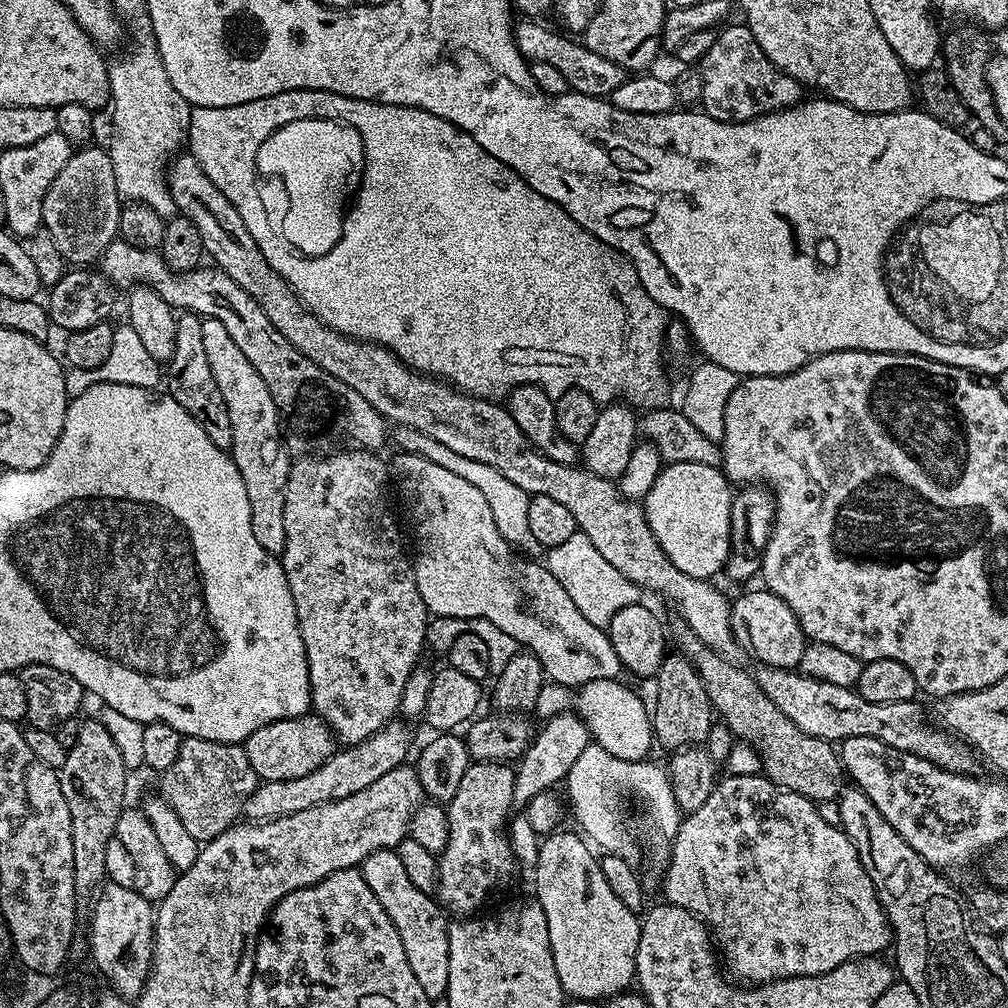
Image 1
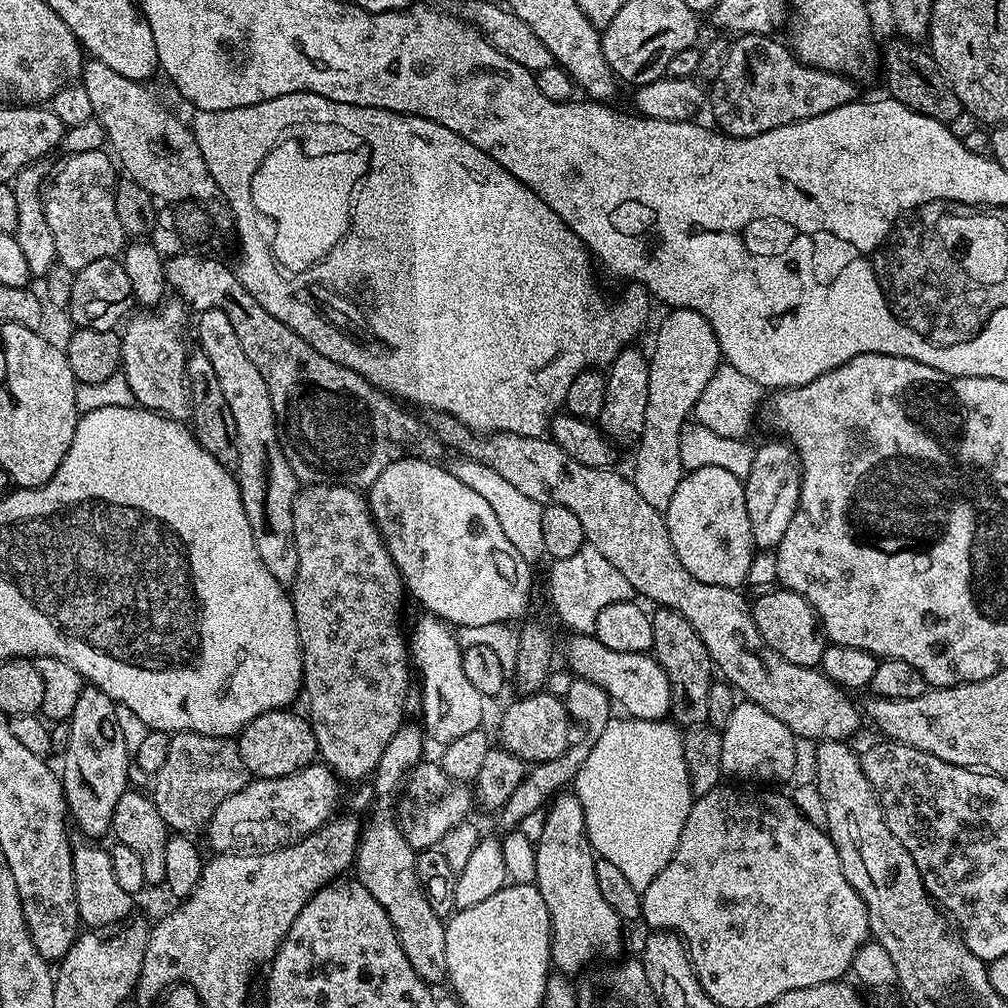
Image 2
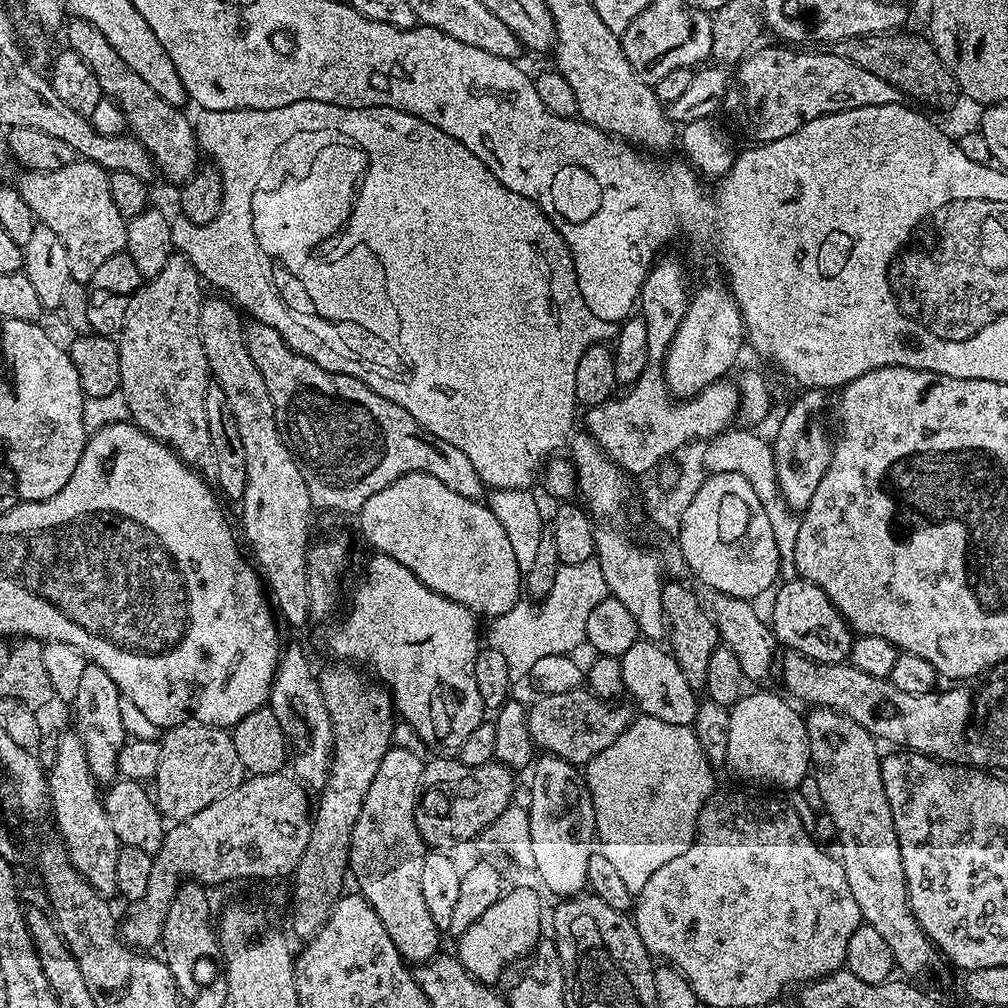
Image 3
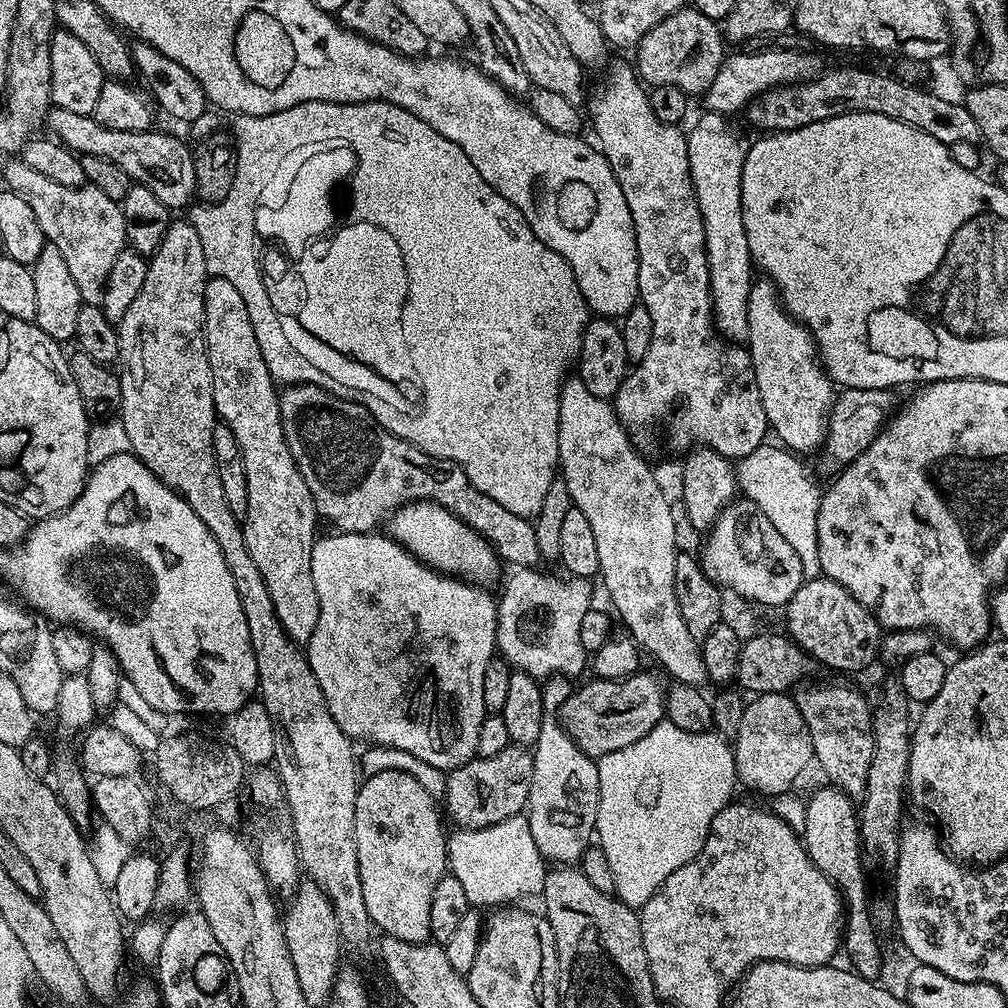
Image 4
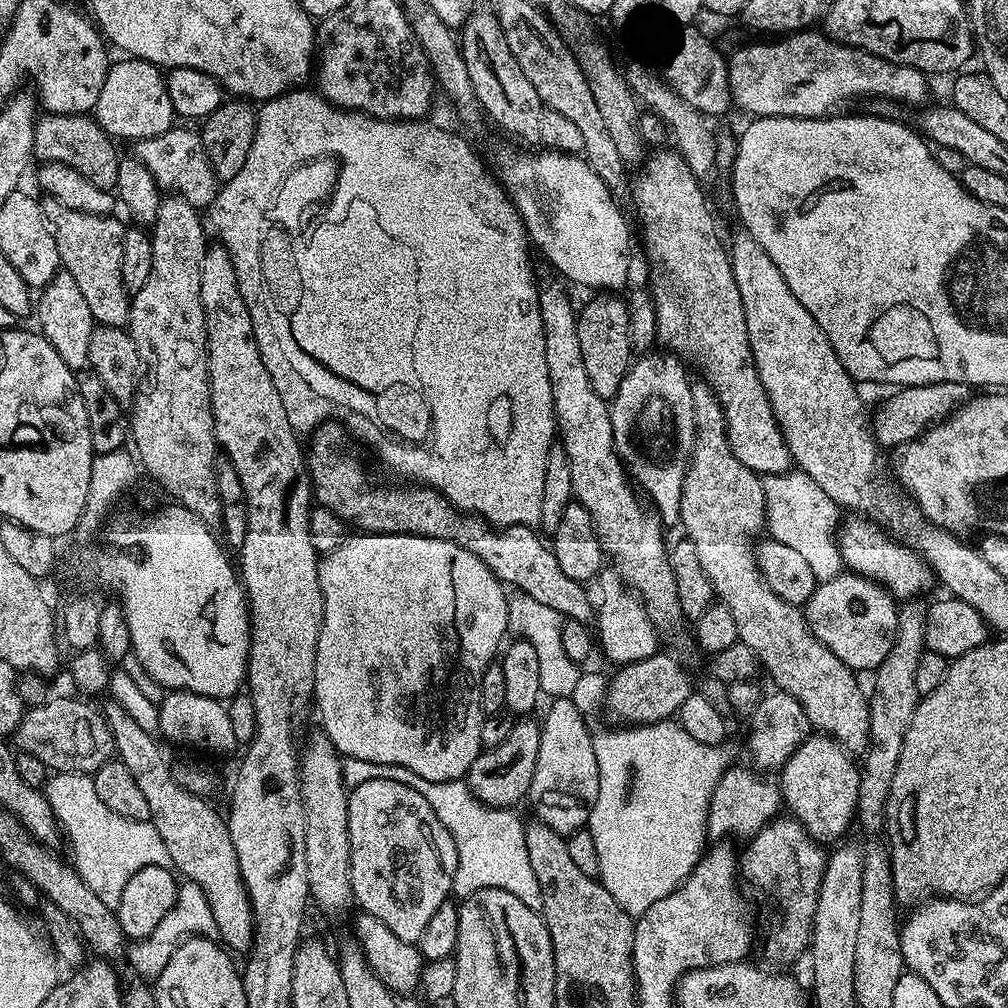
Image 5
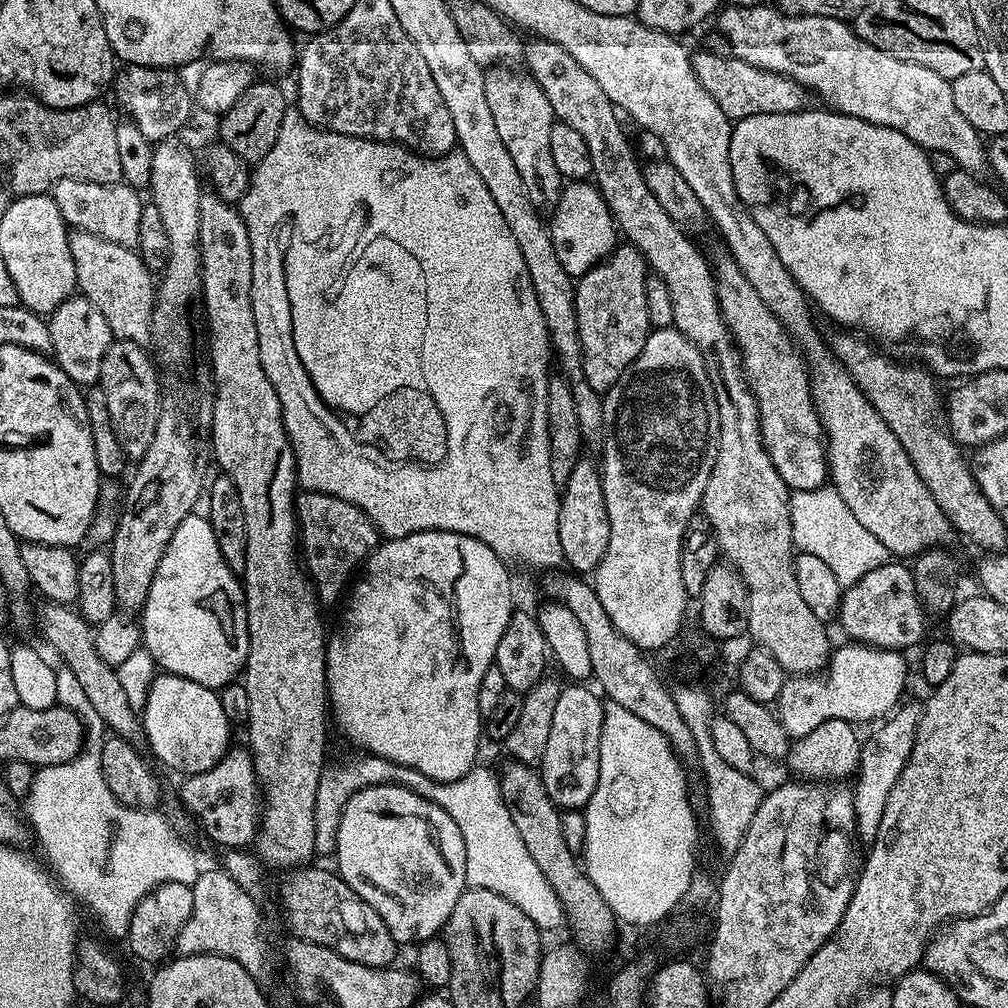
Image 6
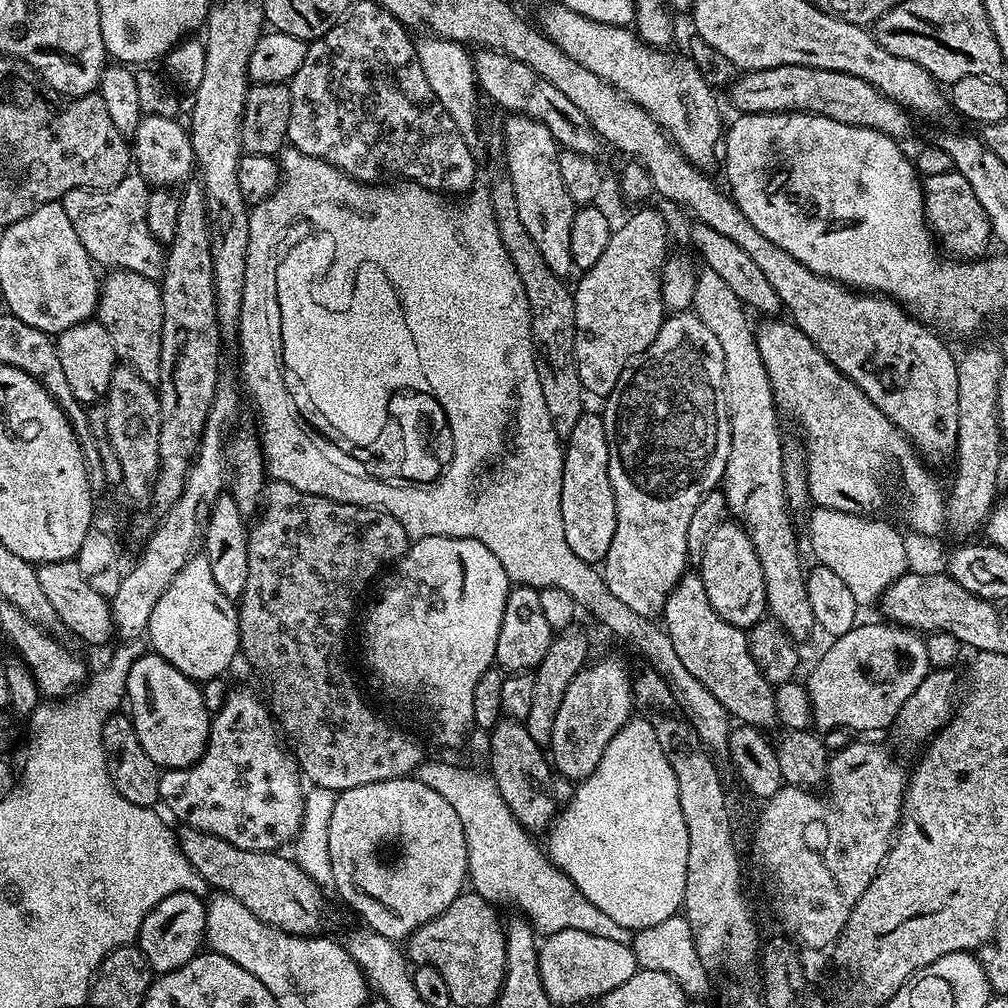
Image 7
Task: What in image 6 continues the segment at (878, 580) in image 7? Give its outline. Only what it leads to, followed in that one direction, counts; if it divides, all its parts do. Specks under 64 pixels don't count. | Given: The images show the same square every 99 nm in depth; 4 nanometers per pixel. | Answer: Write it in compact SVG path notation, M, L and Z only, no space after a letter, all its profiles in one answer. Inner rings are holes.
M831 486L792 492L788 498L790 506L790 526L792 542L800 552L815 554L830 566L834 578L842 586L857 584L870 570L889 563L890 554L854 514L850 514L848 504L842 502L839 491Z

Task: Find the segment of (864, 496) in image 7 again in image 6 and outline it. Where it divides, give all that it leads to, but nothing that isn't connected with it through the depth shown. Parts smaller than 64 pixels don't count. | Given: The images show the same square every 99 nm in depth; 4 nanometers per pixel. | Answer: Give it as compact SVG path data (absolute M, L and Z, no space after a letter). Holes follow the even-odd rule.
M721 250L711 254L710 265L712 274L716 277L716 297L720 303L720 313L733 340L736 341L736 351L742 357L744 375L760 411L760 439L764 442L770 462L774 462L774 470L778 470L782 482L786 482L786 486L792 492L825 487L829 479L830 463L826 455L826 437L820 426L821 417L812 405L814 388L809 381L808 370L801 353L780 325L780 320L774 318L768 304L762 302L762 298L758 298L758 290L754 290L754 286L746 282L746 274L742 274L738 262L734 262L728 251Z

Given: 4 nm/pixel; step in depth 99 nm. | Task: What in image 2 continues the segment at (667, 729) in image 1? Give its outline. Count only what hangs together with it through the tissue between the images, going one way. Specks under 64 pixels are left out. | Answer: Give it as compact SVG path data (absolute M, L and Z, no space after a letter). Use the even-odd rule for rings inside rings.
M657 607L651 613L653 626L653 644L651 655L666 670L666 678L670 678L672 687L671 719L685 729L703 725L708 719L706 714L706 697L710 695L710 686L714 679L714 665L706 650L702 638L698 638L698 630L682 618L673 608Z

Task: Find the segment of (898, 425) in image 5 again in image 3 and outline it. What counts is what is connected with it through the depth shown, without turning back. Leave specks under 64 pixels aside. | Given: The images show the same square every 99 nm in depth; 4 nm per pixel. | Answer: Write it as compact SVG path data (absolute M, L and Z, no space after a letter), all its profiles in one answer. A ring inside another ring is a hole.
M809 388L799 394L801 396L785 410L776 428L776 437L770 440L780 496L796 514L802 514L806 506L810 506L810 498L814 498L814 490L818 490L818 482L822 482L822 474L830 464L834 443L833 437L828 437L827 430L816 421L824 412L825 389Z

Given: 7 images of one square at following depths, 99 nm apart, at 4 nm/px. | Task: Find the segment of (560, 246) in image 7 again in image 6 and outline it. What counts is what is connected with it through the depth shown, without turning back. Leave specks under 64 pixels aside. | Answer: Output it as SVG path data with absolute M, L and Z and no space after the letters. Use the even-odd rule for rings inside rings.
M493 66L484 73L486 86L486 102L490 105L490 114L494 118L494 127L510 153L518 174L522 174L522 182L537 197L559 197L562 191L562 177L558 174L558 166L554 166L554 158L550 151L550 130L554 123L552 107L544 91L536 85L535 80L527 74L509 74L499 67Z

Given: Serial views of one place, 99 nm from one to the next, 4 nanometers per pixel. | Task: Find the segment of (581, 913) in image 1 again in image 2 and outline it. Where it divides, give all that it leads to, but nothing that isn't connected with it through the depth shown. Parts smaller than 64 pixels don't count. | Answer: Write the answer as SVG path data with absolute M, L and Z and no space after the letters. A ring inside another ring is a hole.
M575 794L557 795L547 805L544 812L542 838L535 847L537 856L535 886L542 894L542 899L546 901L546 910L550 910L553 967L563 975L574 976L588 966L586 964L597 952L614 954L619 950L620 927L622 927L620 916L614 914L614 910L610 910L610 902L606 902L606 898L602 898L602 890L598 890L598 878L594 878L597 857L593 853L592 843L586 834L586 818L582 814L582 802L578 802Z

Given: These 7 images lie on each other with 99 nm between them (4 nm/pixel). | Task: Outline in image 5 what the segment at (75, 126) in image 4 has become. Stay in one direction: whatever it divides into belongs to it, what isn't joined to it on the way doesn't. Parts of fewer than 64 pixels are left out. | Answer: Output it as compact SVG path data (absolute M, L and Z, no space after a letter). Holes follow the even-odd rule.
M173 126L166 134L135 141L134 148L136 159L150 170L150 174L154 174L161 189L175 190L183 200L190 202L197 210L207 210L212 205L222 184L216 179L210 166L204 144L200 141L199 131L191 132L188 128Z

